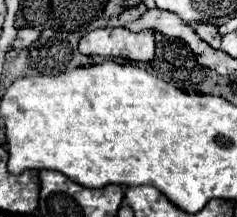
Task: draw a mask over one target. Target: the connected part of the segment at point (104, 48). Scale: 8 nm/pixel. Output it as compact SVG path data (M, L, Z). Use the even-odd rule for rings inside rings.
M98 28L82 36L80 52L90 56L116 56L130 62L150 62L154 58L154 32L130 32L126 28Z

